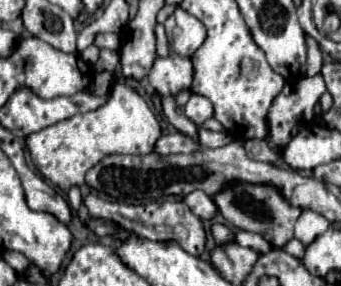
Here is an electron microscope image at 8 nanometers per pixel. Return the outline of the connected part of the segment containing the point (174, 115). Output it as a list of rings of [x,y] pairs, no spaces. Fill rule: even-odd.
[[[161,97],[161,103],[163,103],[163,113],[169,119],[169,123],[173,127],[177,127],[181,133],[197,139],[197,125],[185,117],[183,109],[175,105],[175,99],[173,97]]]

